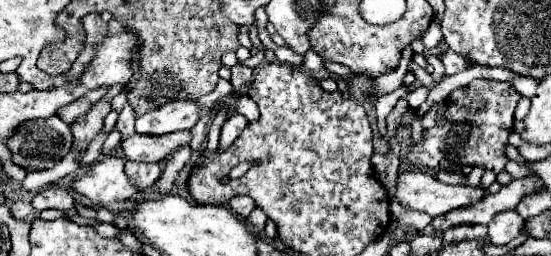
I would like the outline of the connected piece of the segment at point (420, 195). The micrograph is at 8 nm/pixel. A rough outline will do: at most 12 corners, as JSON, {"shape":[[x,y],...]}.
{"shape":[[421,170],[399,174],[397,200],[441,216],[479,204],[487,190],[447,186]]}

